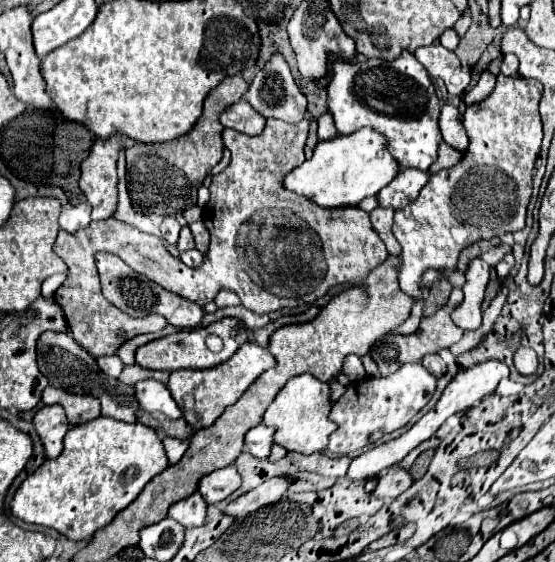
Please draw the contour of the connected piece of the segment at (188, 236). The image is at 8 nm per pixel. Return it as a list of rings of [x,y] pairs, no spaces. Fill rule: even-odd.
[[[183,226],[181,228],[181,236],[179,236],[179,244],[177,244],[177,250],[183,252],[183,250],[191,250],[195,248],[195,242],[193,242],[193,234],[189,230],[189,226]]]

